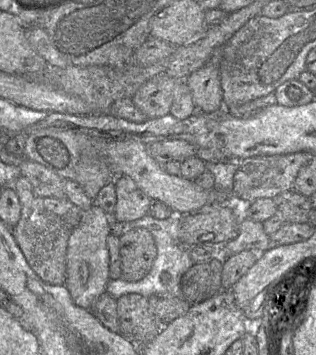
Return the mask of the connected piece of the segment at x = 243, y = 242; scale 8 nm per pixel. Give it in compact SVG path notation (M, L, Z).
M242 217L239 223L239 233L236 238L228 241L220 248L220 255L229 256L244 250L262 253L270 248L270 238L263 224L247 217Z

